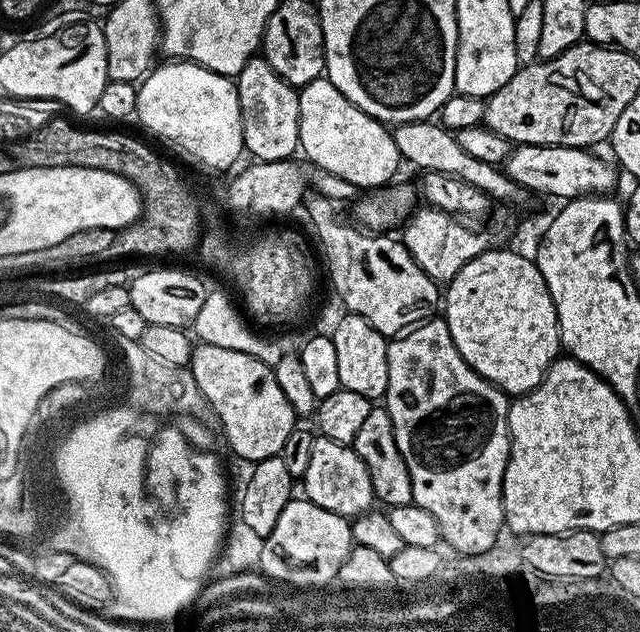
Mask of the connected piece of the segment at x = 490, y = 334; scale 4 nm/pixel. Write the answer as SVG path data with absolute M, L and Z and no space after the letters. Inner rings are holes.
M490 247L471 259L447 282L443 293L443 316L455 339L459 355L483 380L496 385L507 395L530 393L545 377L549 366L557 360L561 349L561 333L557 330L557 312L551 291L536 261L513 254L508 247Z

